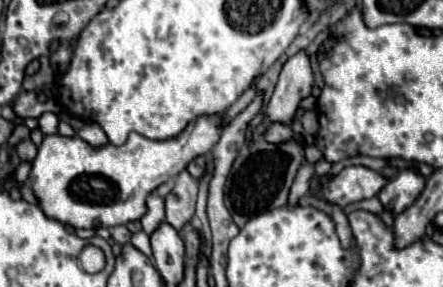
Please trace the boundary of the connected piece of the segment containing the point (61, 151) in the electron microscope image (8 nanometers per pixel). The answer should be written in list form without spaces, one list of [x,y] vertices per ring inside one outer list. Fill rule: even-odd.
[[[198,116],[192,120],[184,132],[168,140],[148,140],[136,132],[130,134],[128,142],[122,146],[106,144],[102,148],[92,148],[78,136],[66,138],[60,134],[44,136],[38,156],[32,162],[32,178],[34,178],[34,194],[40,202],[40,208],[46,212],[48,218],[54,218],[62,224],[70,224],[74,228],[90,228],[96,230],[100,226],[112,228],[118,224],[128,224],[132,220],[140,220],[146,212],[146,198],[152,194],[160,184],[164,184],[170,176],[182,172],[196,156],[208,154],[212,146],[218,142],[222,134],[222,116]]]

